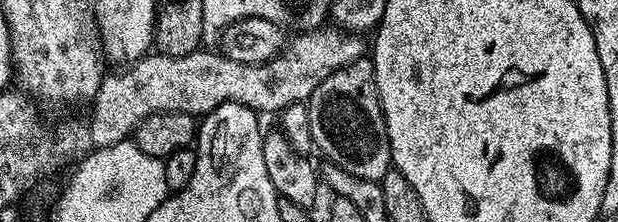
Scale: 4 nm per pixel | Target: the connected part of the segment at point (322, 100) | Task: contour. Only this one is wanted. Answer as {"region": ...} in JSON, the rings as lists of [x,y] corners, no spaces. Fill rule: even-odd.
{"region":[[[369,56],[332,71],[332,75],[328,75],[328,79],[312,91],[307,111],[313,148],[319,149],[329,164],[365,181],[382,182],[386,172],[392,168],[392,162],[386,120],[376,87],[374,62]]]}

